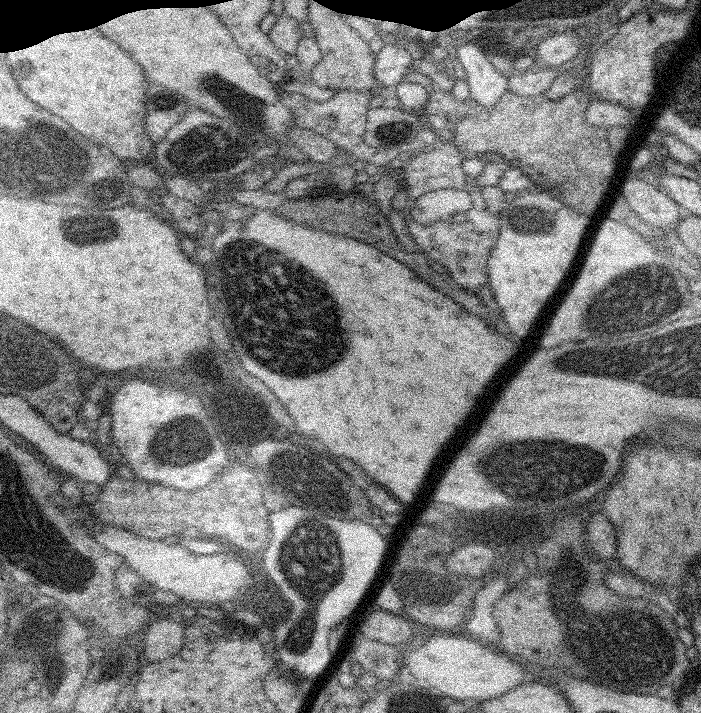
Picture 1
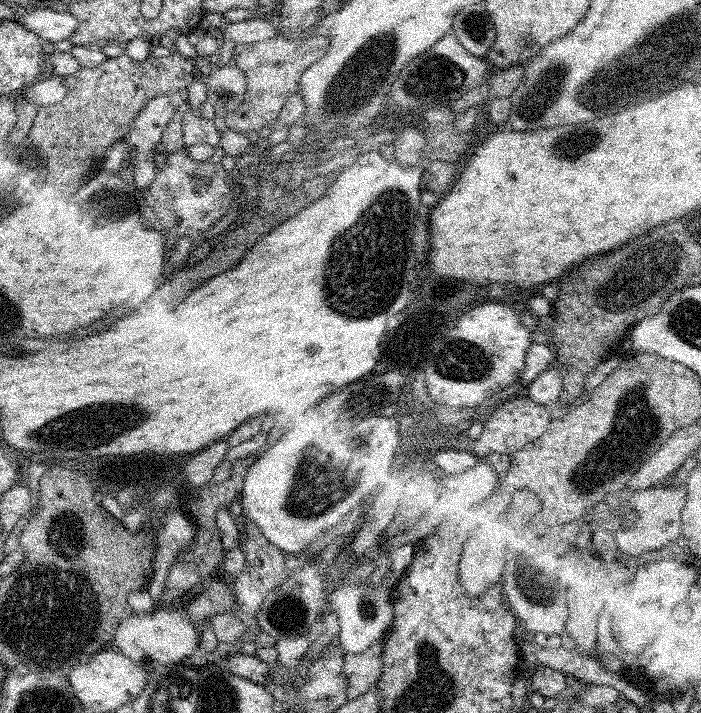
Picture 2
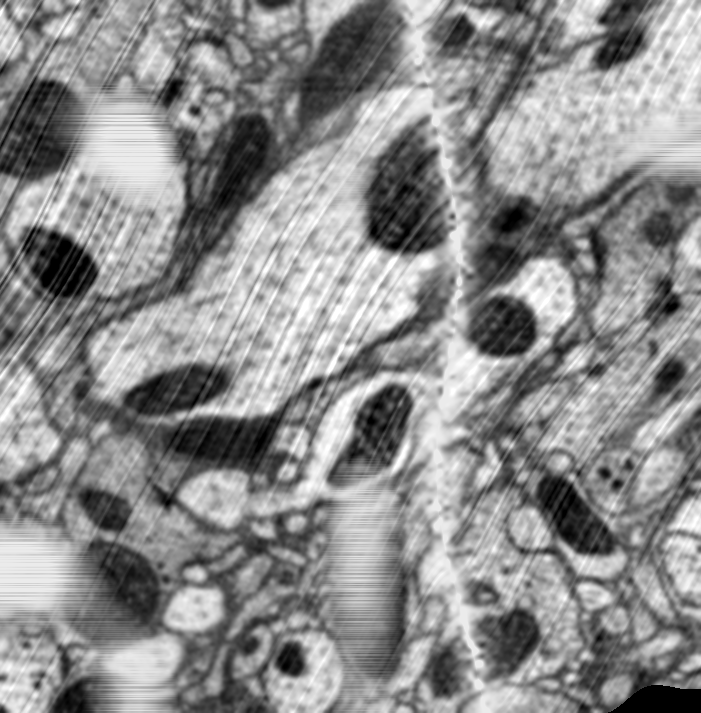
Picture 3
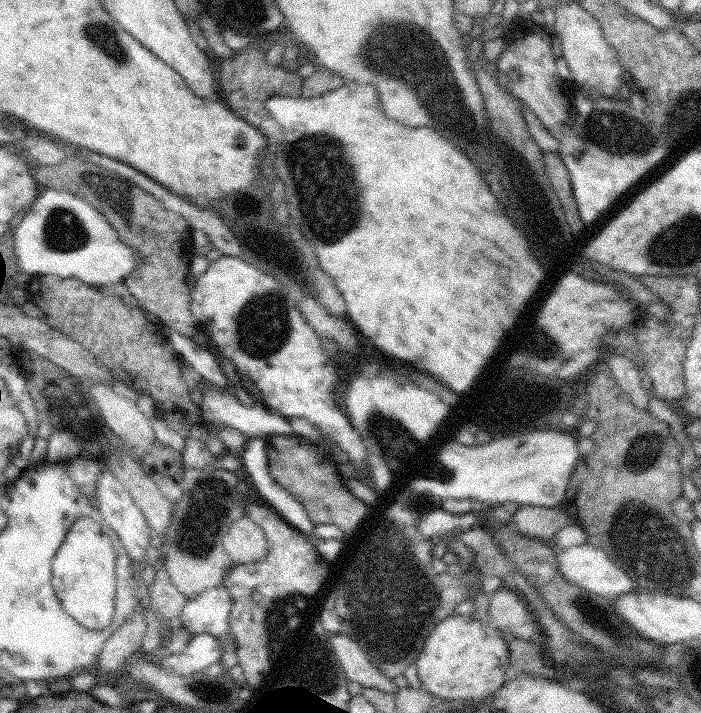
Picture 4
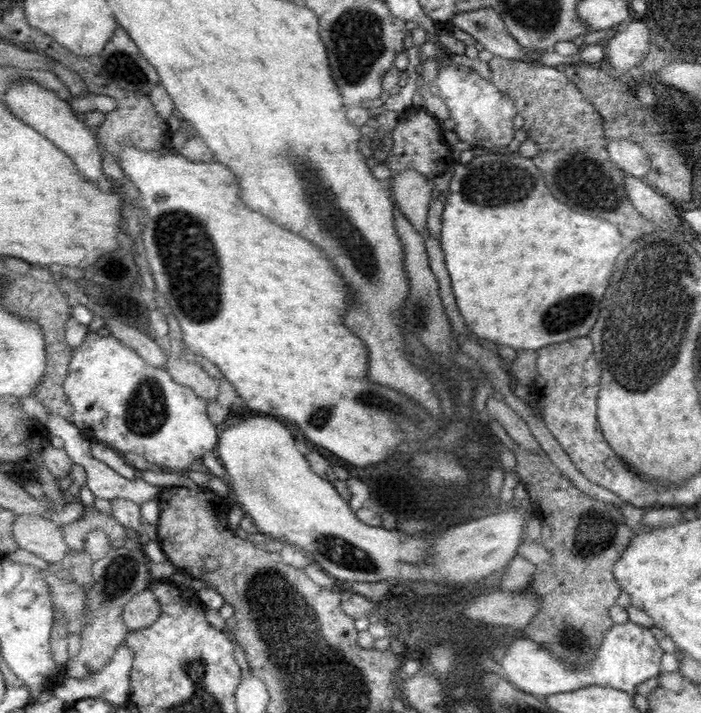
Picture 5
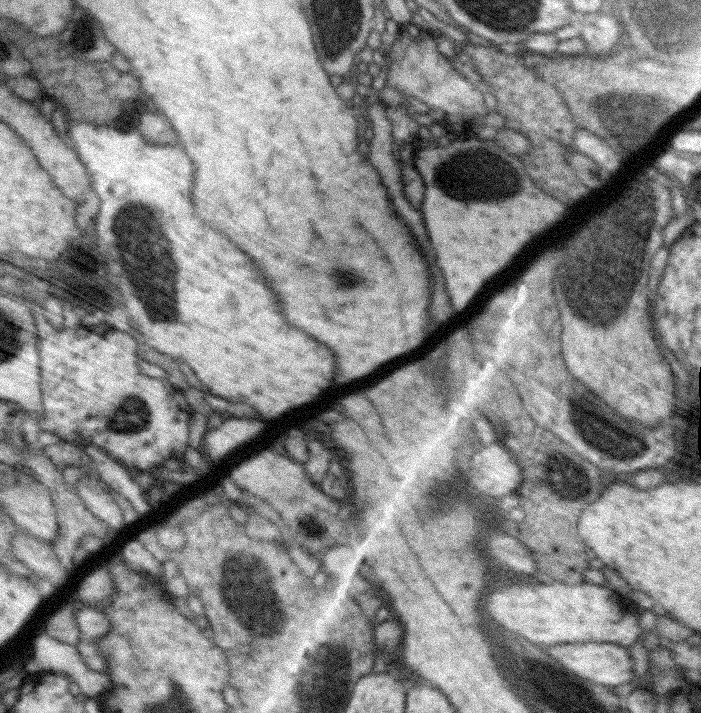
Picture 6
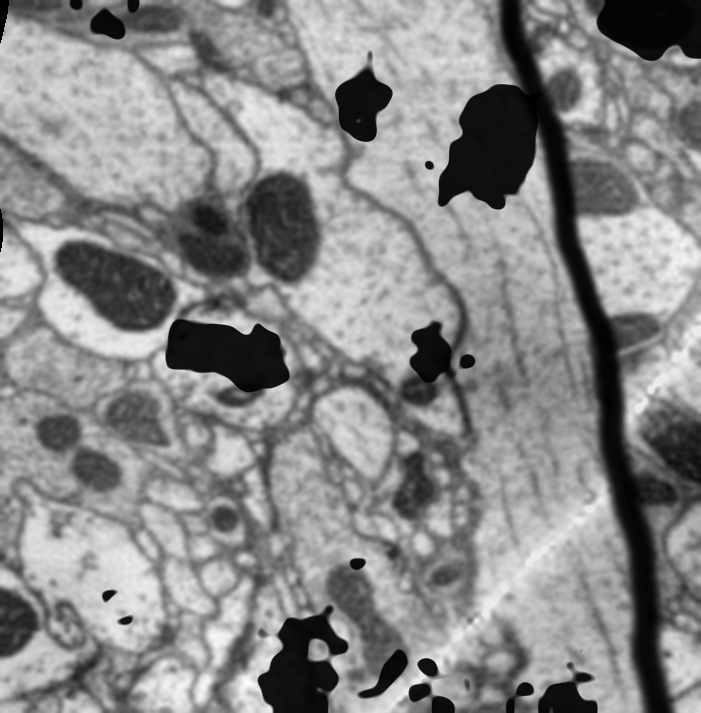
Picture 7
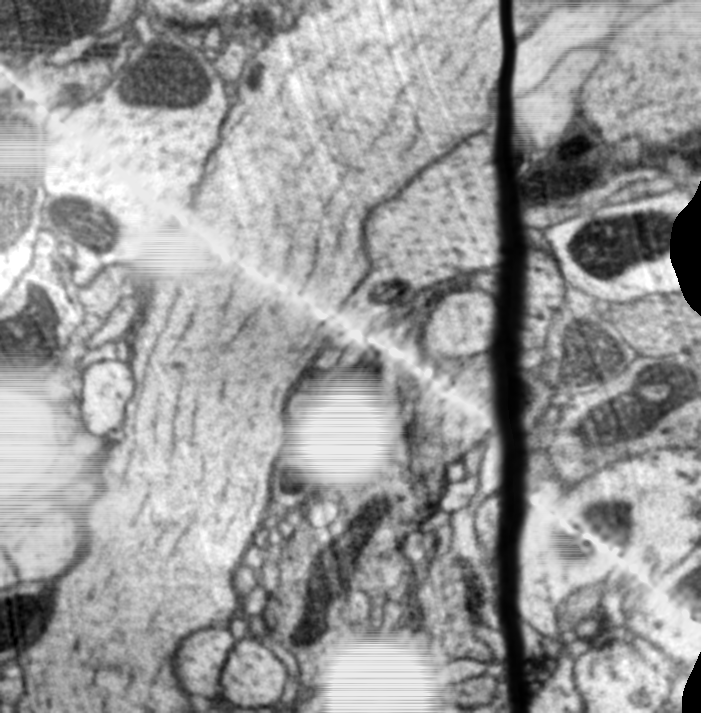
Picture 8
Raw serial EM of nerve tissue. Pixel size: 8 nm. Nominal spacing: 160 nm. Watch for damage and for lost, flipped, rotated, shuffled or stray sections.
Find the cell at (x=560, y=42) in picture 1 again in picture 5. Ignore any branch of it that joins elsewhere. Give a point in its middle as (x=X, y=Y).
(x=600, y=14)

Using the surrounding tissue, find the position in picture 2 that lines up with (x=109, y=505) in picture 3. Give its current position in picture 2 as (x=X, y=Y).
(x=54, y=524)

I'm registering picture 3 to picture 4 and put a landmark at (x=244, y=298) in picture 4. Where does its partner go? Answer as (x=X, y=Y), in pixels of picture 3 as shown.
(x=528, y=306)

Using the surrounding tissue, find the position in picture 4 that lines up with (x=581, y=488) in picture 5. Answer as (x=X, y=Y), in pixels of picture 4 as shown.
(x=648, y=397)

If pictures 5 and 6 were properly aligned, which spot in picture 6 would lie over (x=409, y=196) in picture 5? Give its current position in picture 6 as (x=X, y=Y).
(x=386, y=187)

